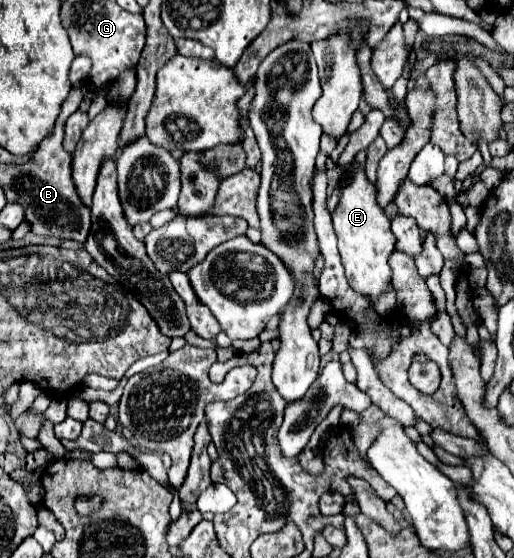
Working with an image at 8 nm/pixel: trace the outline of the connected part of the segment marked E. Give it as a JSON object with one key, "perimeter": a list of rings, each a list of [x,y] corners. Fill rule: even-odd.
{"perimeter":[[[361,168],[355,174],[351,174],[351,178],[345,180],[339,206],[333,214],[333,226],[339,238],[339,254],[345,266],[347,280],[353,286],[353,290],[363,294],[371,304],[391,288],[389,256],[395,250],[395,242],[397,242],[397,250],[411,256],[417,256],[421,252],[421,242],[423,242],[419,226],[413,218],[397,214],[393,220],[389,220],[375,198],[377,198],[375,188],[367,180],[365,170]]]}

